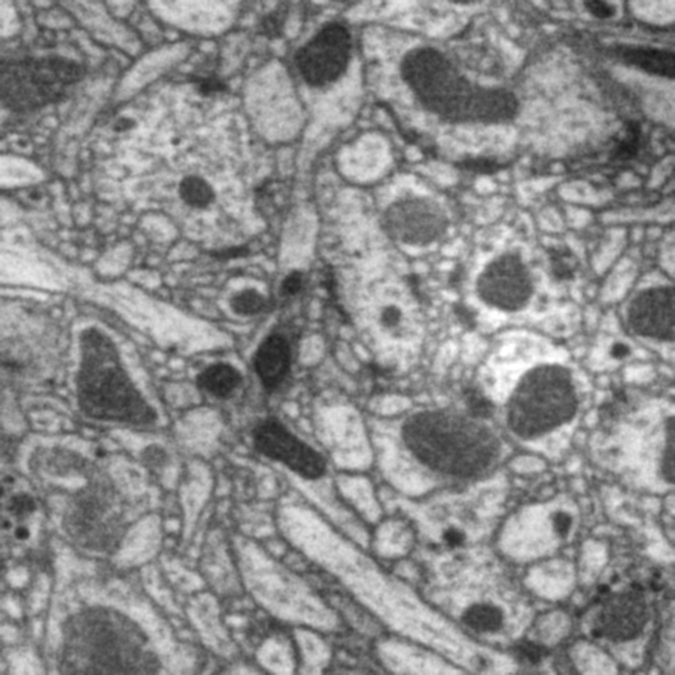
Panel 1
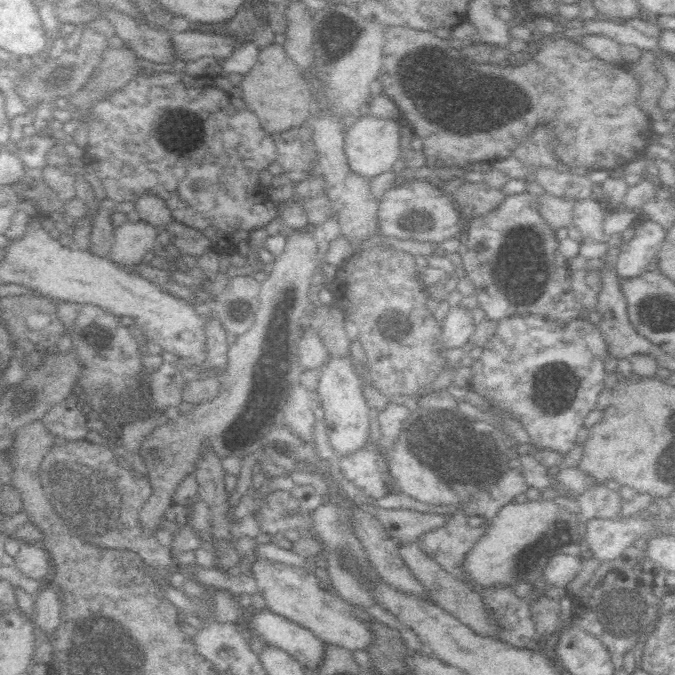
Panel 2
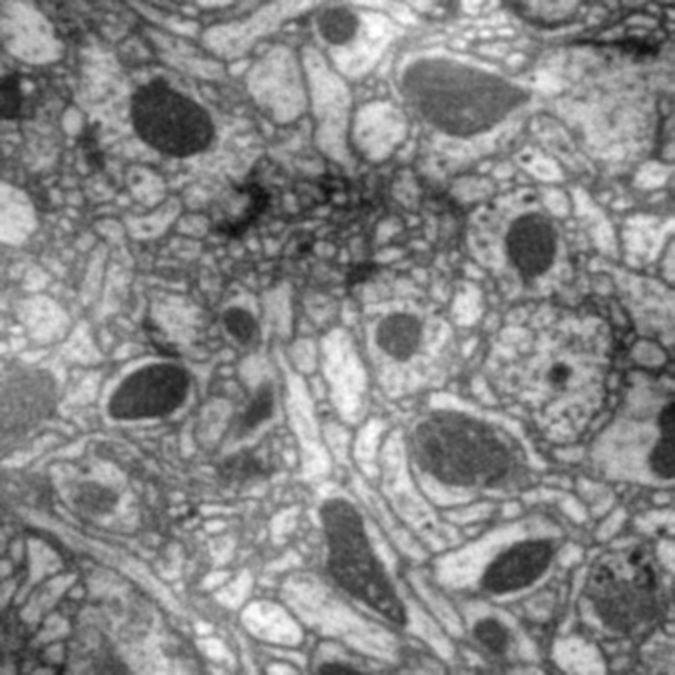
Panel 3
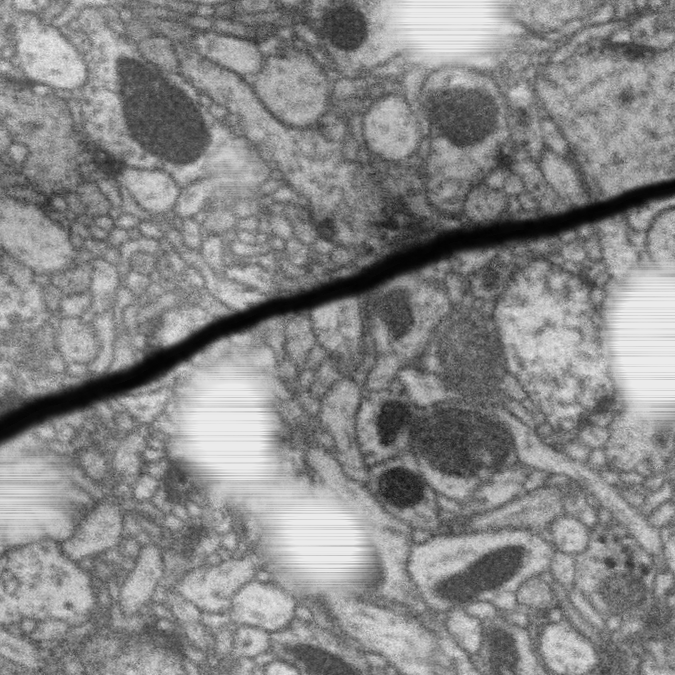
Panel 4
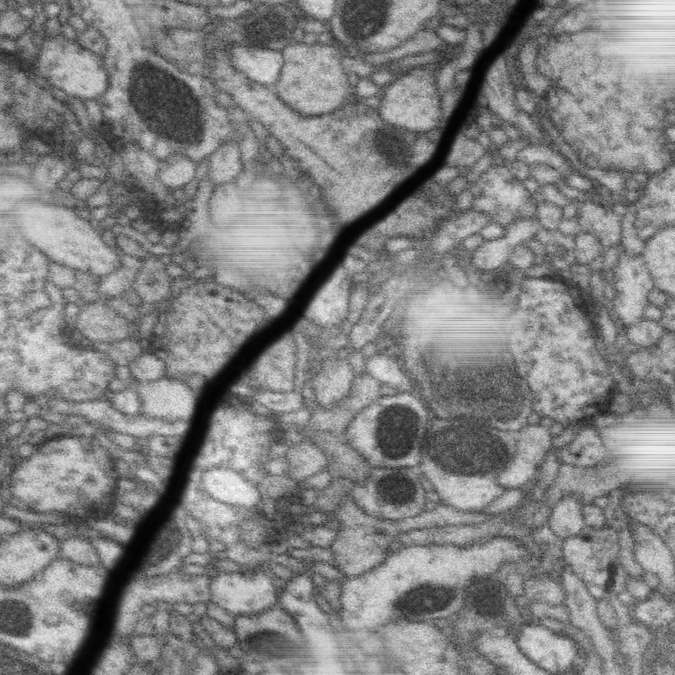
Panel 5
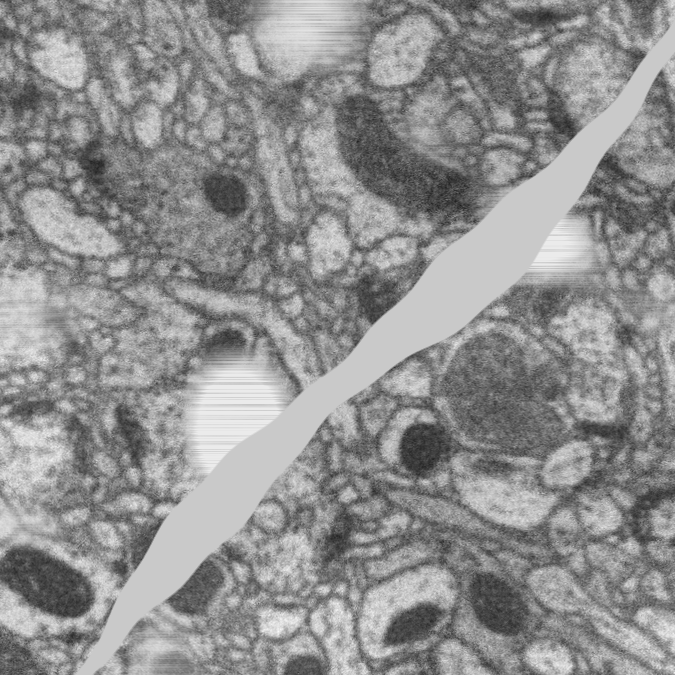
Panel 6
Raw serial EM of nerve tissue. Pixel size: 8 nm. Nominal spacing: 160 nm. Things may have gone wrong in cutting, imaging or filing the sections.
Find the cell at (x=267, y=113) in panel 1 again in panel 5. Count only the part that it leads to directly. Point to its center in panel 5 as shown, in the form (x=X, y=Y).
(x=313, y=81)

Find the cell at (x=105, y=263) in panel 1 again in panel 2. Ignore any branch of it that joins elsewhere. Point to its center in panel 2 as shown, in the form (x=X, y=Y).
(x=132, y=240)

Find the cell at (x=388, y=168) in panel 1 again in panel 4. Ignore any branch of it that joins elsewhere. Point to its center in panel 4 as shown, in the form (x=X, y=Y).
(x=391, y=130)

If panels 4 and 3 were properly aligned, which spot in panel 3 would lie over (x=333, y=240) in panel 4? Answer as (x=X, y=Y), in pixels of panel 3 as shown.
(x=325, y=216)

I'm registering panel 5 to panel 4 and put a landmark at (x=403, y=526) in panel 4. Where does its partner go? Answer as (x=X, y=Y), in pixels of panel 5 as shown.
(x=396, y=529)

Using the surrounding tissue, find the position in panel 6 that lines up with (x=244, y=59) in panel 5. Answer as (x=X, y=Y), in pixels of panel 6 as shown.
(x=211, y=32)

